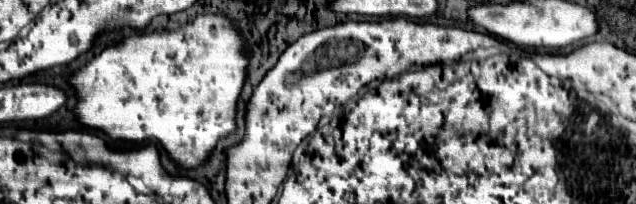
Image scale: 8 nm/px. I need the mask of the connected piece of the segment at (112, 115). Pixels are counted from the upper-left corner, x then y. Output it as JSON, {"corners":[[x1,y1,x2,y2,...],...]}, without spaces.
{"corners":[[197,16,193,22,175,30,141,32,115,42,93,56,83,68,75,70,67,82,77,96,73,108,77,122,105,132,115,142,155,140,177,166,191,170,201,166,213,154,221,138,235,132,235,108,247,78,247,66,249,44,239,28,235,28,231,20,223,20,223,16]]}

